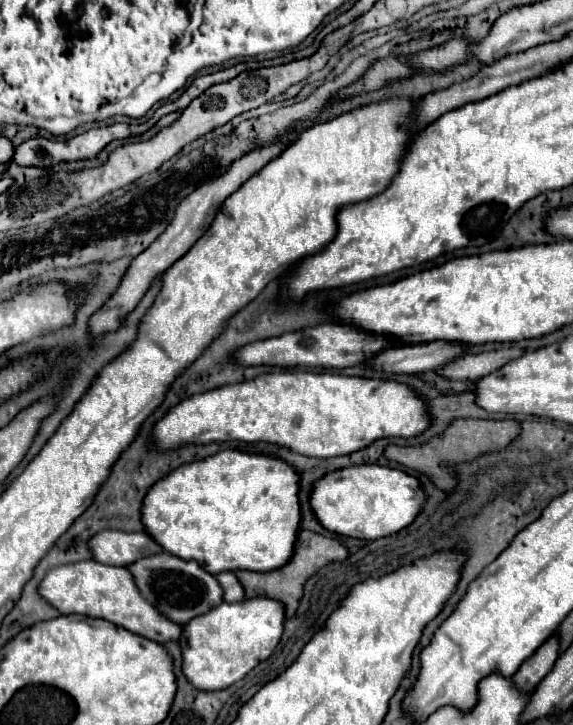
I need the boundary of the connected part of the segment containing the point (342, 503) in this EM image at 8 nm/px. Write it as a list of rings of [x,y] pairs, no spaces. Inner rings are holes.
[[[377,464],[349,466],[331,472],[319,482],[315,482],[311,494],[311,506],[319,522],[327,530],[361,540],[377,540],[383,536],[397,534],[399,530],[413,524],[417,514],[423,510],[423,504],[425,492],[415,476]]]

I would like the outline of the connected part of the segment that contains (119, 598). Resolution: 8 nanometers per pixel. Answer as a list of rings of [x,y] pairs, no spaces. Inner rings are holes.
[[[95,560],[59,566],[47,572],[45,580],[39,586],[39,594],[47,598],[61,614],[83,614],[91,618],[103,618],[115,626],[127,628],[129,632],[135,632],[159,644],[179,642],[183,632],[183,626],[173,624],[167,616],[159,614],[159,610],[155,610],[155,606],[151,606],[139,594],[135,578],[127,568],[107,566]]]

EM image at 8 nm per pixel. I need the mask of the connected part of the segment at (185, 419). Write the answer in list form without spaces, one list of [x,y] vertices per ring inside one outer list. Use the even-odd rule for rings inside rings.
[[[275,372],[257,376],[243,384],[223,386],[205,394],[183,400],[169,414],[157,422],[153,430],[153,444],[161,450],[177,448],[179,444],[205,444],[205,442],[271,442],[287,446],[299,454],[315,458],[345,456],[357,452],[379,438],[415,438],[431,426],[427,402],[407,384],[383,378],[359,378],[329,372]]]

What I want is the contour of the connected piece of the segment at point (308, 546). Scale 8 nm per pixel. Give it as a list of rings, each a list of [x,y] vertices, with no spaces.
[[[301,530],[299,540],[295,544],[295,554],[293,558],[277,570],[271,572],[247,572],[247,570],[237,570],[235,574],[239,576],[243,588],[245,588],[245,596],[267,596],[267,598],[275,598],[279,602],[283,602],[287,606],[285,616],[293,618],[295,610],[299,608],[299,598],[303,596],[303,586],[307,582],[307,578],[311,578],[311,574],[315,574],[319,568],[327,566],[329,562],[337,562],[337,560],[345,560],[349,556],[349,550],[343,542],[339,542],[337,538],[329,538],[329,536],[321,536],[317,532],[311,530]]]

